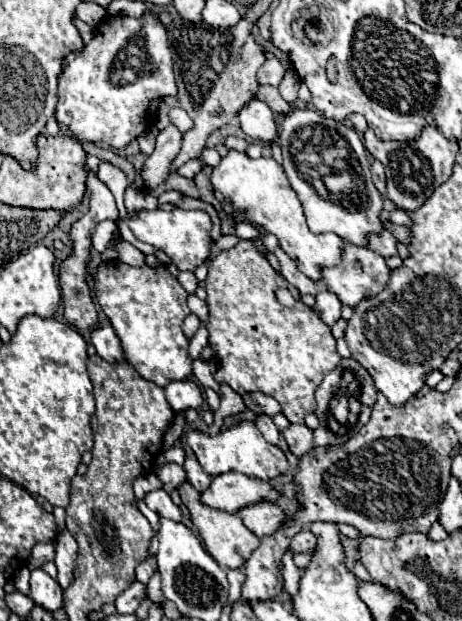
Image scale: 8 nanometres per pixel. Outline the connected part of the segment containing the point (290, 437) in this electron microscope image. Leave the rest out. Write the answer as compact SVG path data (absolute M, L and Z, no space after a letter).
M292 423L284 431L284 439L296 457L302 457L306 451L310 451L310 447L314 447L314 431L304 423L296 423L296 425Z

